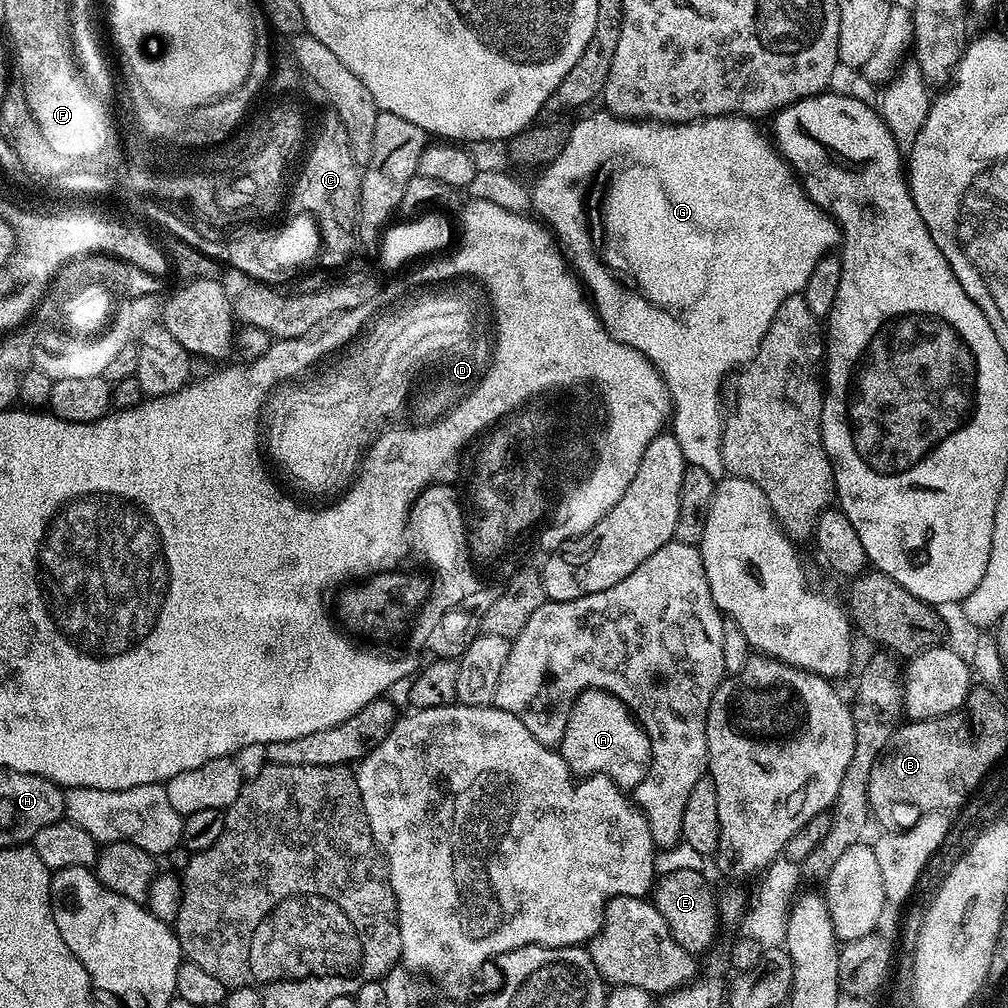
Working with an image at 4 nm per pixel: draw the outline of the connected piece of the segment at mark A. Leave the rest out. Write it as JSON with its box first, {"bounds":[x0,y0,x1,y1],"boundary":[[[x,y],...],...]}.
{"bounds":[558,689,652,792],"boundary":[[[588,689],[575,700],[558,751],[575,775],[609,777],[625,792],[642,782],[652,757],[647,729],[637,723],[615,693],[596,689]]]}

